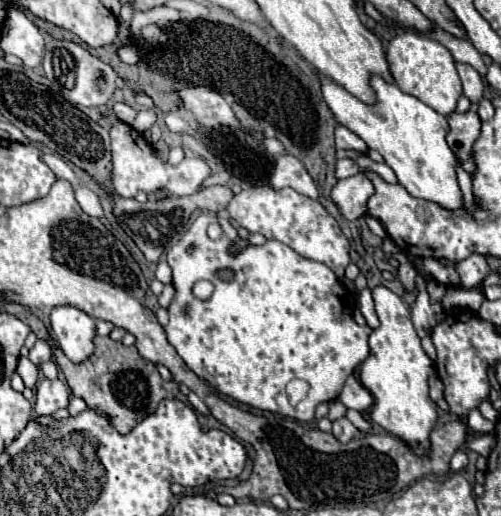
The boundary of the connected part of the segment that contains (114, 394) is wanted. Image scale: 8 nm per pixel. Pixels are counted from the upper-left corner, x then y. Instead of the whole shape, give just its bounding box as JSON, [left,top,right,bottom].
[54,336,188,434]

